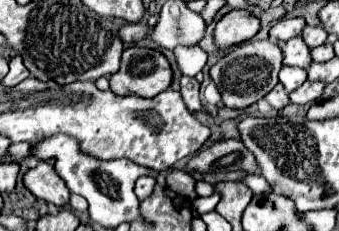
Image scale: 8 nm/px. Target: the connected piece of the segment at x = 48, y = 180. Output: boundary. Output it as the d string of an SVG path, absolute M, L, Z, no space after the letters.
M53 159L37 161L37 165L23 175L23 185L37 199L43 199L59 207L67 205L71 195L71 191L65 187L65 181L55 173Z

